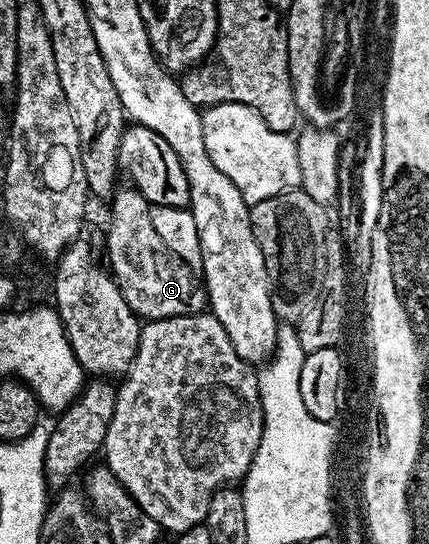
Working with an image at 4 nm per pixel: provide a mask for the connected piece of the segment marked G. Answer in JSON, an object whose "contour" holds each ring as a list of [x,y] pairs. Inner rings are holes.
{"contour":[[[131,185],[121,186],[110,200],[112,216],[108,219],[108,261],[110,274],[125,298],[126,305],[143,320],[162,320],[166,317],[201,314],[208,307],[208,297],[203,286],[198,285],[198,275],[187,263],[183,263],[158,237],[152,220],[152,204]]]}

